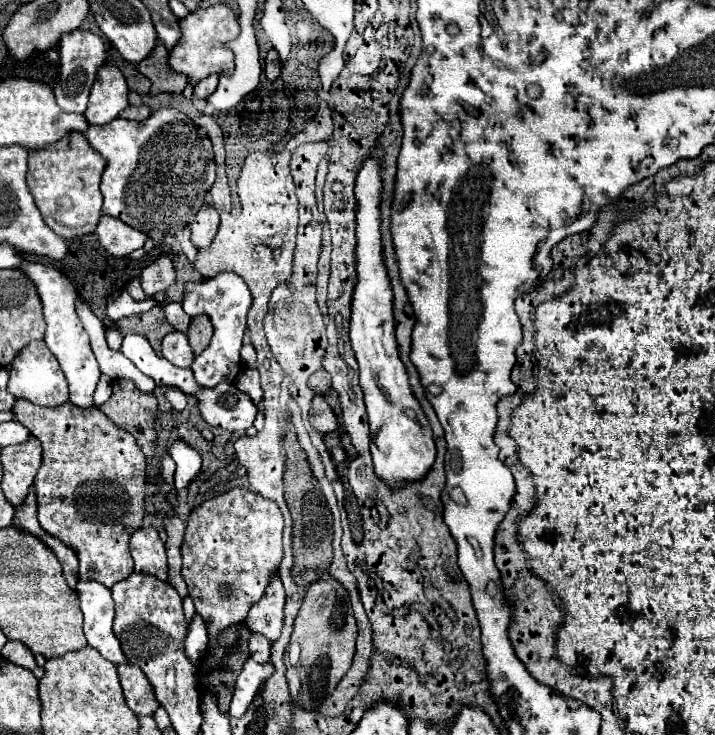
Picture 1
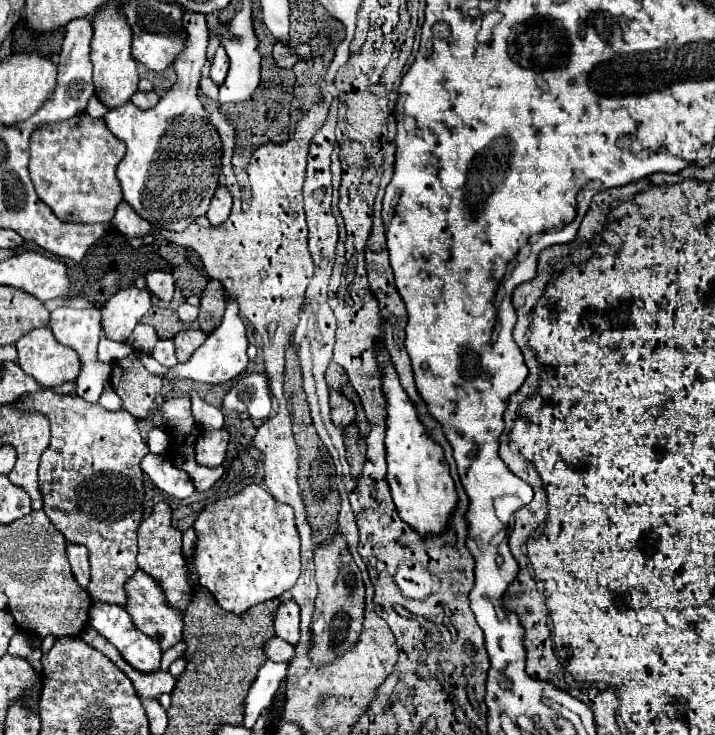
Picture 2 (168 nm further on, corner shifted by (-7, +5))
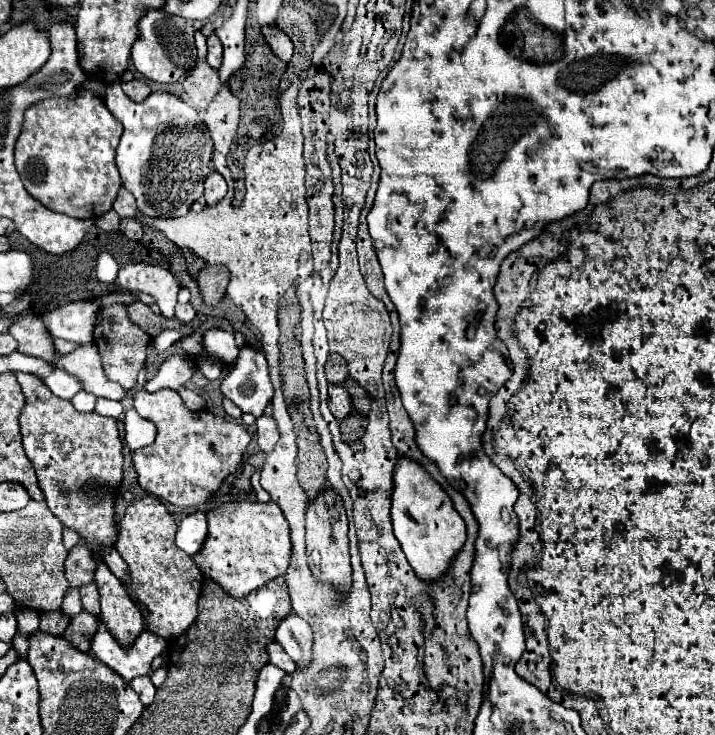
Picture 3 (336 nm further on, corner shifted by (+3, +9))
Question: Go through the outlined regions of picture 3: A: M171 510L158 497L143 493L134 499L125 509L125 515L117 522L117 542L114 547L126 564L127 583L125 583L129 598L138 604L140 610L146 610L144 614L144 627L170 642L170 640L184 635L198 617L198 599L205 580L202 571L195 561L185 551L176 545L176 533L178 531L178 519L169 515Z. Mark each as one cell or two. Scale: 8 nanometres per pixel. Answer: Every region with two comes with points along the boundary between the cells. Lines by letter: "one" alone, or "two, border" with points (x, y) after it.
A: one

